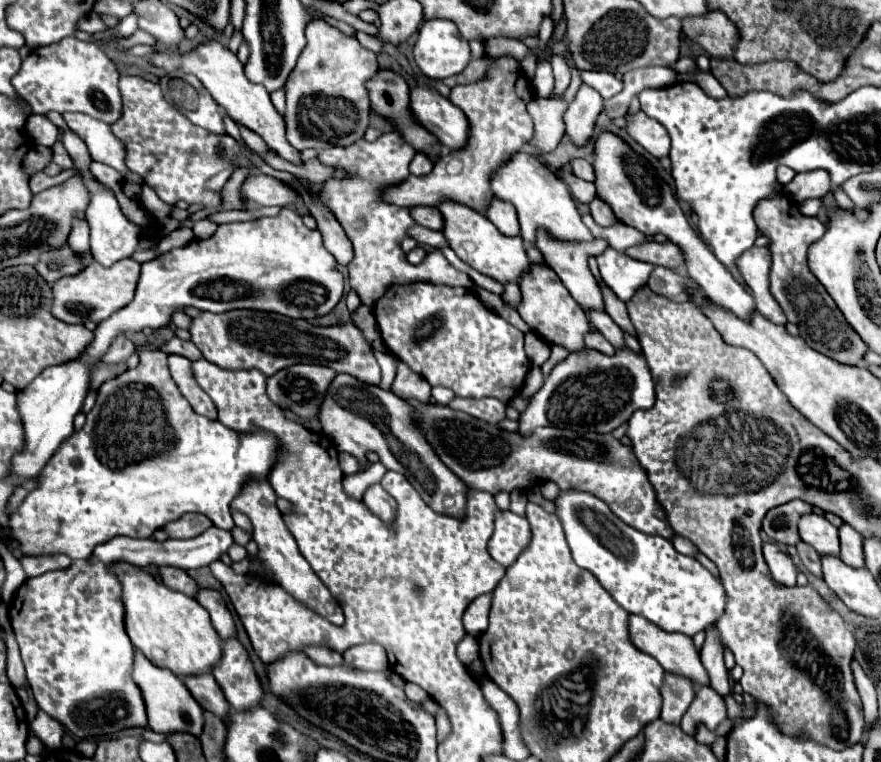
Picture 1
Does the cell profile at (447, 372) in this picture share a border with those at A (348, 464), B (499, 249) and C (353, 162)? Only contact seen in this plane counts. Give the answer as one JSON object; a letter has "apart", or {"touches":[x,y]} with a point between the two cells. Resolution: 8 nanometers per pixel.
{"A":"apart","B":"apart","C":{"touches":[423,281]}}

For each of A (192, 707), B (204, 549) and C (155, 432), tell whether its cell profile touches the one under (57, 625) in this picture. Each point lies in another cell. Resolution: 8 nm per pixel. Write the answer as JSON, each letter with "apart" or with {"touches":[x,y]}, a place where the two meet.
{"A":{"touches":[139,688]},"B":{"touches":[100,562]},"C":{"touches":[81,558]}}

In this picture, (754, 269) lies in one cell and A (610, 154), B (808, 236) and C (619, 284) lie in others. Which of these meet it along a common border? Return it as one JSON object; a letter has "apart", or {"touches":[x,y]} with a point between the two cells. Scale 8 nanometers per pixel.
{"A":{"touches":[751,295]},"B":{"touches":[769,287]},"C":"apart"}

